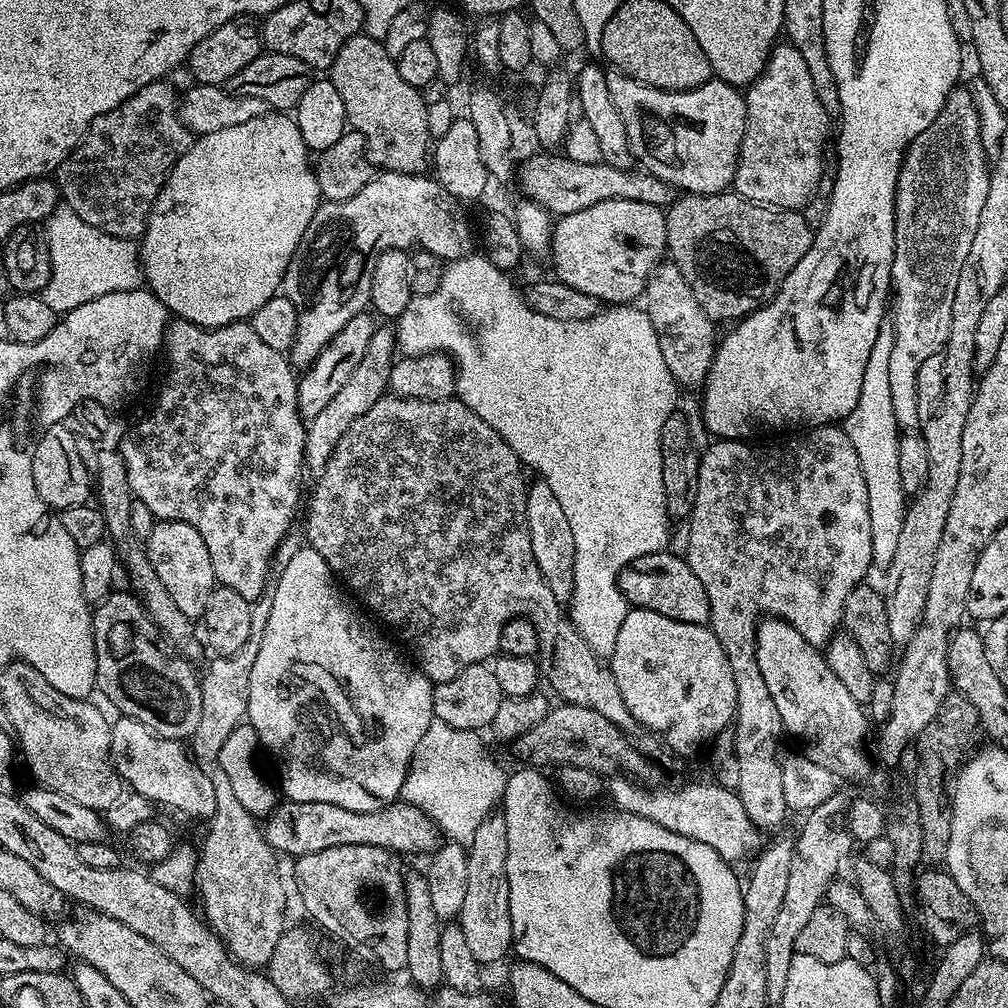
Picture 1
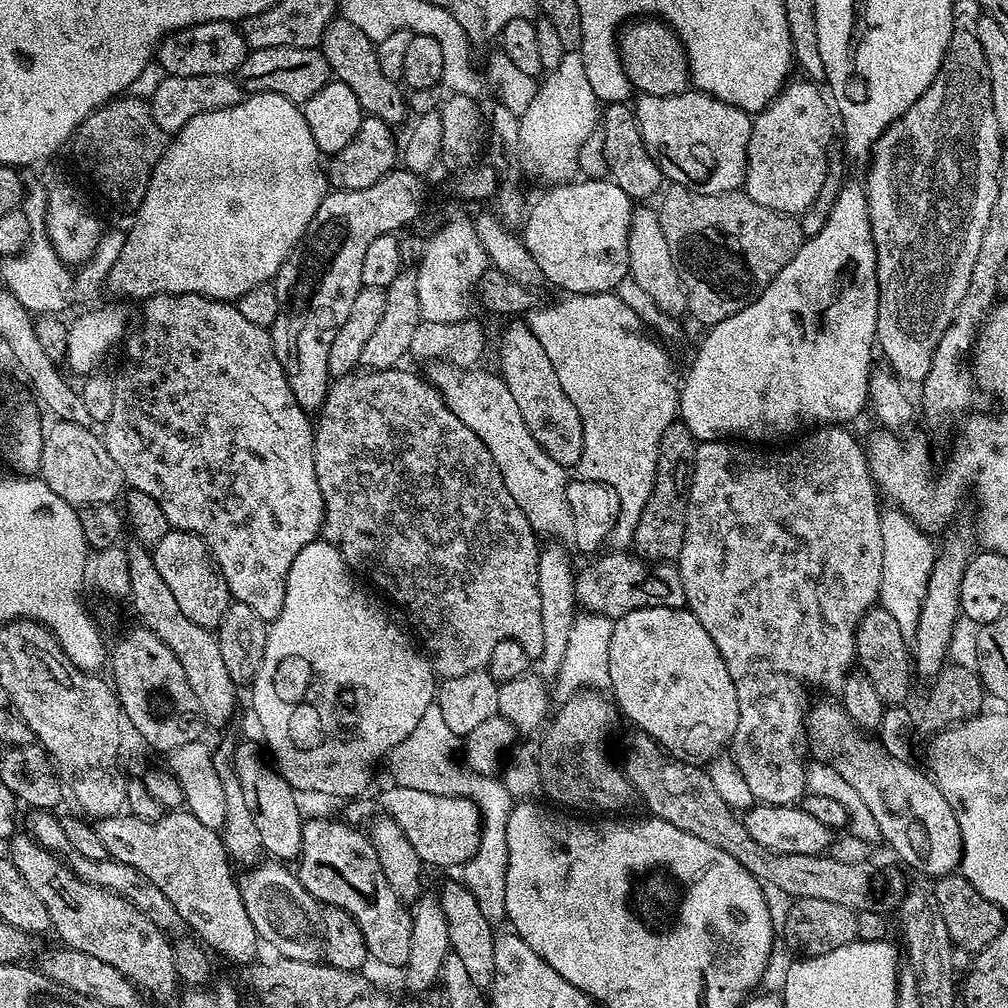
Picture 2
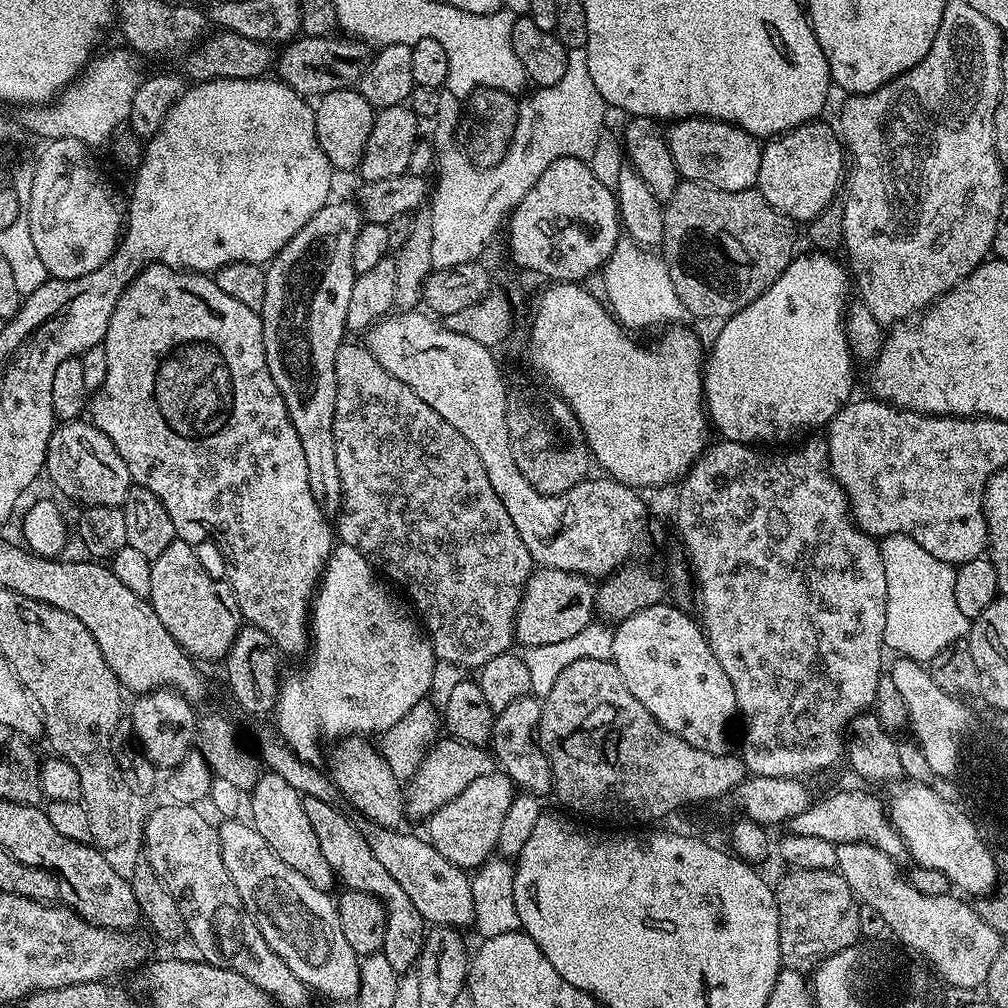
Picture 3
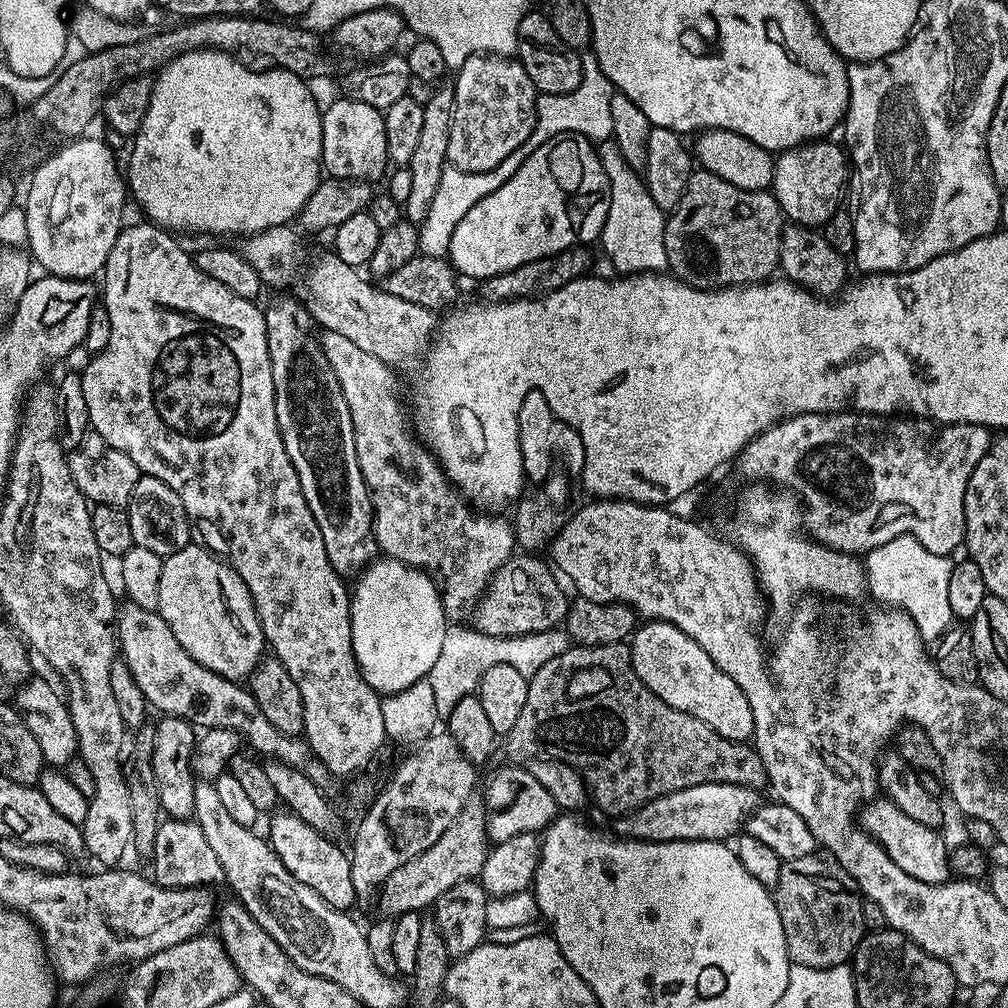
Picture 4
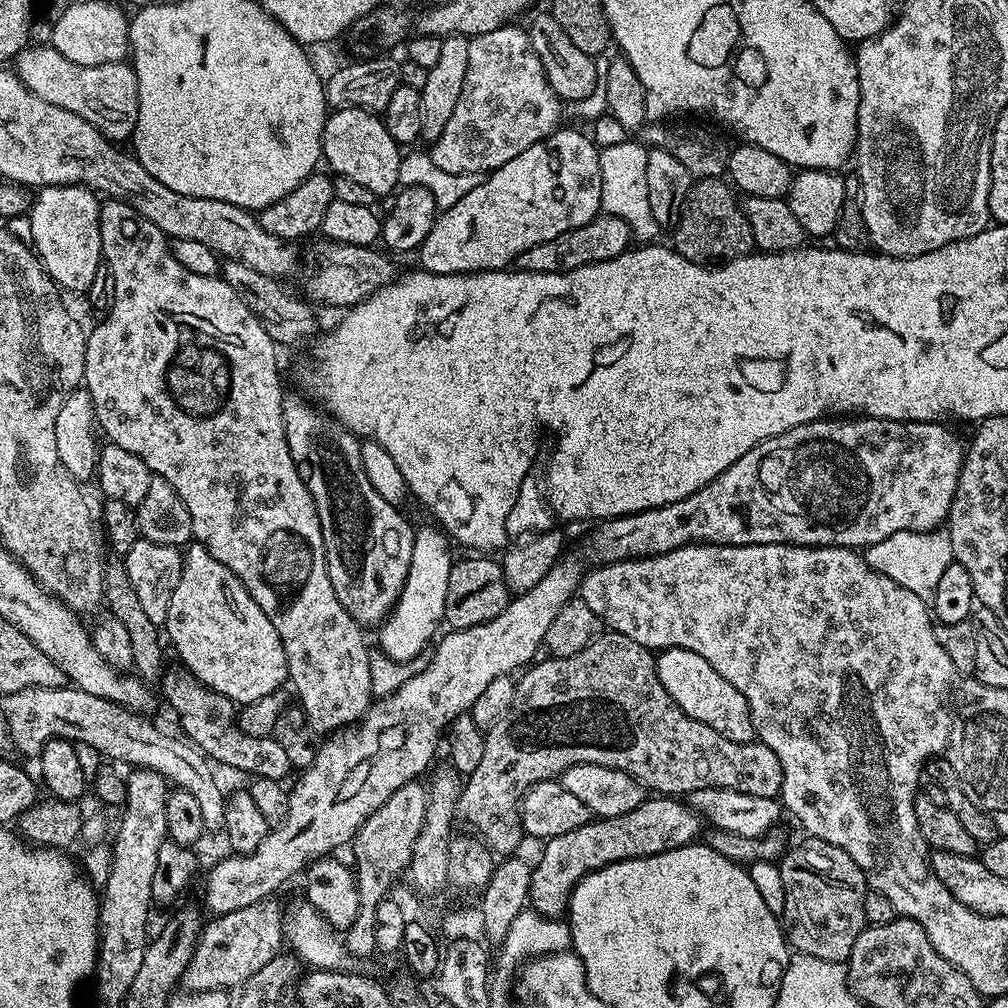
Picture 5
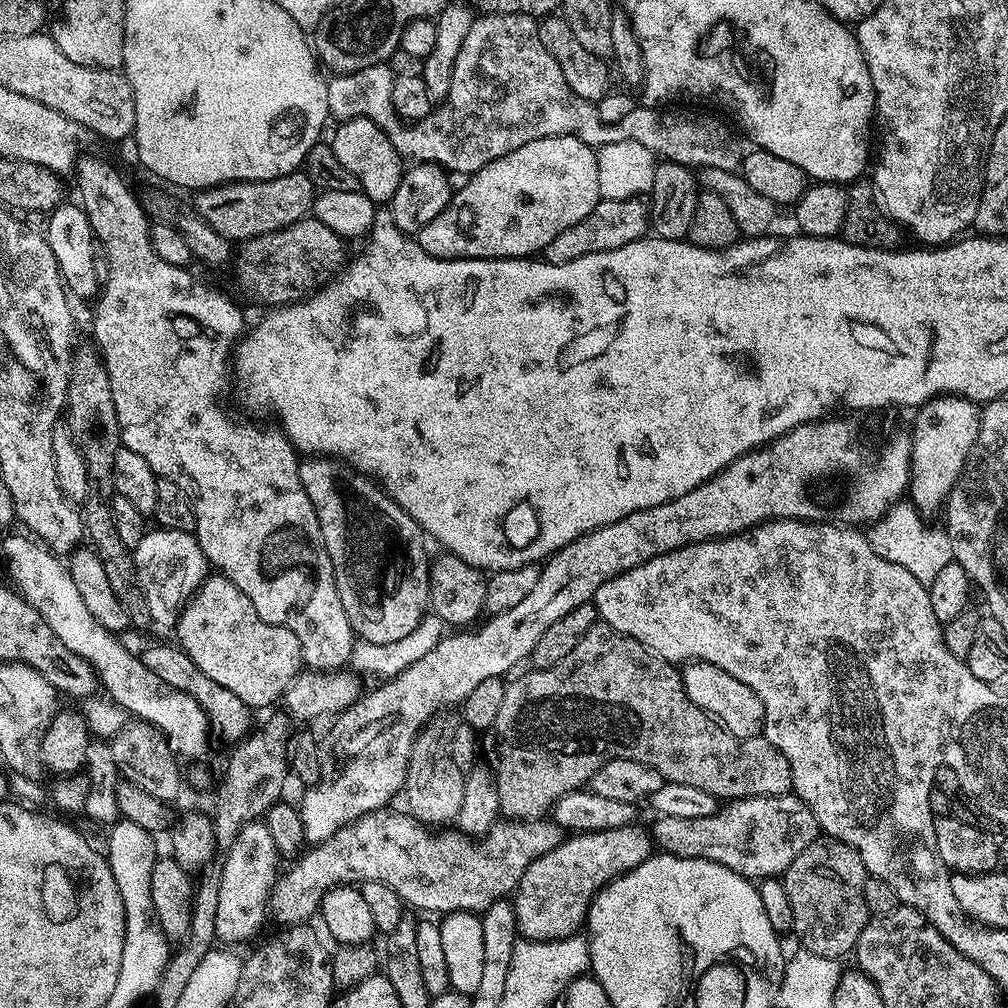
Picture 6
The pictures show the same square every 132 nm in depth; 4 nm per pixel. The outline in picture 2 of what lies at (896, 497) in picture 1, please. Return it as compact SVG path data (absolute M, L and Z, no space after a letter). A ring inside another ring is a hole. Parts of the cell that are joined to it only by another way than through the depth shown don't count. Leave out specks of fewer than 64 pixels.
M885 507L880 513L882 522L882 586L880 587L879 607L890 610L890 614L902 629L902 634L915 637L918 614L926 598L926 586L930 582L930 570L938 551L931 544L929 533L923 532L910 517L899 508Z

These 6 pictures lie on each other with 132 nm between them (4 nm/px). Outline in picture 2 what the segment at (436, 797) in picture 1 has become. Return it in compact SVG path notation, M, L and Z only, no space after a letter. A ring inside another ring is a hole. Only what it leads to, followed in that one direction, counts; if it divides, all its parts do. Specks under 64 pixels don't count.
M435 702L426 706L426 714L422 714L418 726L414 726L414 731L395 748L387 764L389 770L392 771L391 783L395 787L405 788L406 790L426 790L426 794L467 796L469 800L476 803L482 821L480 841L478 842L478 850L462 865L462 872L464 872L462 883L464 887L470 890L470 894L474 894L478 906L482 906L482 914L486 914L489 922L494 926L499 925L499 920L503 921L505 919L504 911L506 910L506 866L508 865L506 822L510 822L510 814L514 803L511 794L506 790L503 779L493 778L492 776L477 778L472 774L464 776L466 768L458 755L458 738L454 734L454 730L450 730L450 726L446 726L446 722L442 718L442 710L438 710Z

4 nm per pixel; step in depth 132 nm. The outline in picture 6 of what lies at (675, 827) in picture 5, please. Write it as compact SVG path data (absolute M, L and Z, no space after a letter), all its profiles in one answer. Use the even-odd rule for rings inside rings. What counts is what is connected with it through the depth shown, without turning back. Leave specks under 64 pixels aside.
M642 824L569 835L550 854L542 854L542 858L530 862L514 893L519 935L526 940L561 940L577 935L585 927L588 908L596 893L653 856L651 831Z

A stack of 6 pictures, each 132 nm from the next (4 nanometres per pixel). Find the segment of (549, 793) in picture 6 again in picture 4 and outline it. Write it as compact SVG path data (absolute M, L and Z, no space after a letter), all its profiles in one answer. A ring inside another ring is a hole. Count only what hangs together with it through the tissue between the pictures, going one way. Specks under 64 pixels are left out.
M624 642L593 648L572 646L562 655L550 658L538 674L530 677L522 714L506 740L520 752L540 751L536 753L569 764L584 779L591 803L609 812L612 818L686 786L733 784L760 790L768 783L766 766L751 743L722 738L706 722L674 710L674 706L662 702L658 694L649 690L633 670L632 654ZM468 803L460 811L458 818L454 818L454 822L450 822L450 826L446 826L442 838L438 838L438 842L434 842L434 846L430 846L426 850L422 850L422 854L410 858L410 862L402 862L402 866L398 866L398 870L391 872L386 878L386 882L380 885L378 889L380 908L384 911L381 913L385 917L395 918L407 912L420 912L425 910L424 908L431 909L436 900L442 898L442 894L446 894L446 890L450 890L450 886L454 886L463 880L479 877L490 847L488 829L484 826L484 818L484 809L479 803Z

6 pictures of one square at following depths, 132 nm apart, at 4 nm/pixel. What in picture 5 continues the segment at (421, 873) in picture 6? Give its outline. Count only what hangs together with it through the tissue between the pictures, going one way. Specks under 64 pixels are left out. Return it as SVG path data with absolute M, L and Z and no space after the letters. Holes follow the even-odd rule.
M269 898L209 919L209 924L207 921L203 925L190 966L184 971L183 987L188 987L185 989L189 993L234 990L246 982L250 974L258 974L258 970L274 959L285 943L284 913L285 909L280 908L276 898Z

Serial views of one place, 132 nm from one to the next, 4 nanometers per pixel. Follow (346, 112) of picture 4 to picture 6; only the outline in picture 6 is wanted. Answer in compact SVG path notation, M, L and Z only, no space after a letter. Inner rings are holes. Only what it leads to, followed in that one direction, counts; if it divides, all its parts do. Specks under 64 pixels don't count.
M359 116L349 120L341 120L335 125L336 129L332 132L330 147L334 158L358 178L360 191L366 193L372 203L377 206L387 205L394 198L394 190L398 190L398 182L402 182L406 171L405 161L394 150L390 138L386 138L384 131L374 122Z

